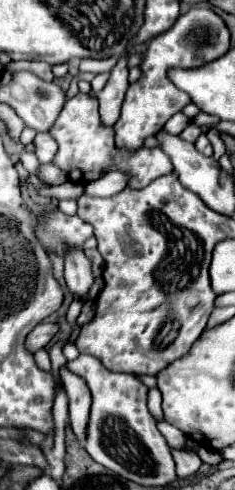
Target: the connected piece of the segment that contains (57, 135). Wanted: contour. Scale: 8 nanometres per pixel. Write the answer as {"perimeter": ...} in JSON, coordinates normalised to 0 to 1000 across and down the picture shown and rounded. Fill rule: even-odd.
{"perimeter":[[[328,190],[319,198],[302,198],[277,210],[243,251],[209,267],[217,280],[243,284],[243,292],[251,292],[251,312],[226,333],[243,341],[260,341],[268,349],[285,349],[294,365],[311,365],[328,373],[370,373],[370,369],[421,365],[438,353],[506,345],[506,349],[532,349],[557,357],[557,369],[549,369],[557,386],[609,386],[651,365],[736,349],[728,324],[677,300],[660,300],[660,304],[617,300],[617,304],[591,304],[566,312],[498,304],[498,296],[481,288],[481,263],[430,255],[413,222],[421,222],[421,214],[413,214],[404,198],[387,198],[379,190]]]}

